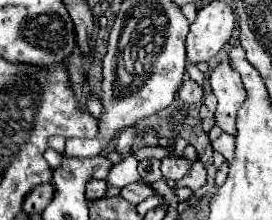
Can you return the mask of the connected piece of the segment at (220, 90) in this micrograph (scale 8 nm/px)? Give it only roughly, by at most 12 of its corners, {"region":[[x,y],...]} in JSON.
{"region":[[227,61],[213,69],[219,105],[215,123],[237,135],[237,111],[247,99],[239,73]]}

